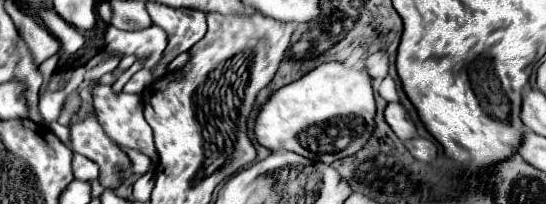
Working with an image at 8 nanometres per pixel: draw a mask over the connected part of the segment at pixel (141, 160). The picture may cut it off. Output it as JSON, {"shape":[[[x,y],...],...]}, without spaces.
{"shape":[[[124,149],[124,151],[126,151],[128,157],[132,159],[134,173],[142,174],[148,172],[149,166],[151,167],[151,160],[148,159],[146,155],[142,155],[142,153],[138,153],[138,151],[132,151],[132,149]]]}

